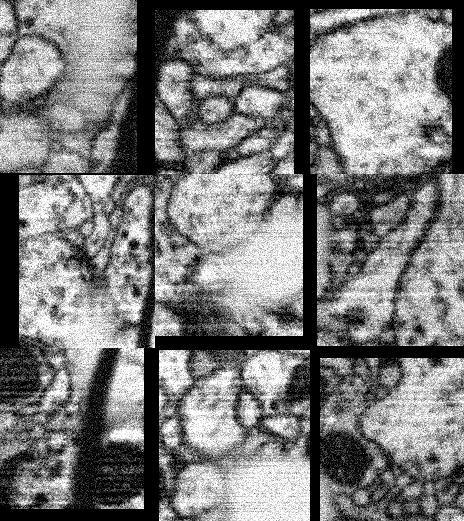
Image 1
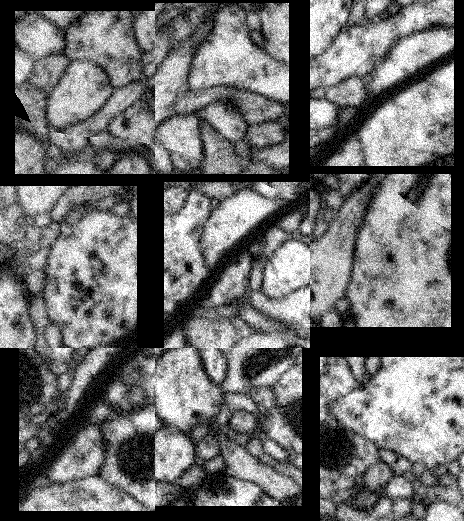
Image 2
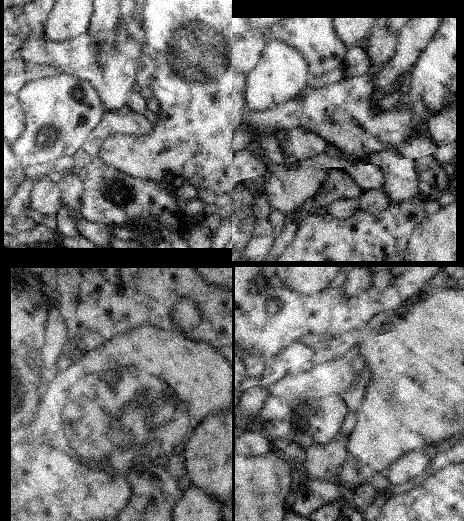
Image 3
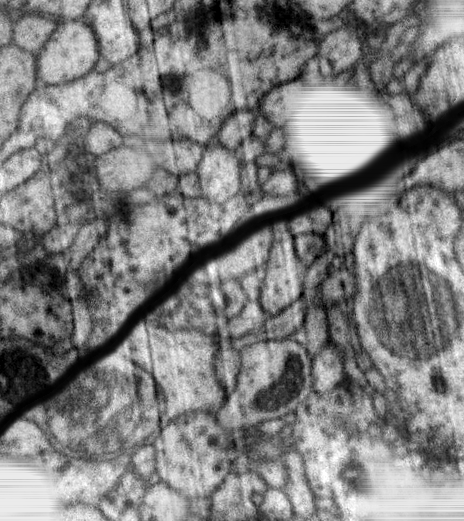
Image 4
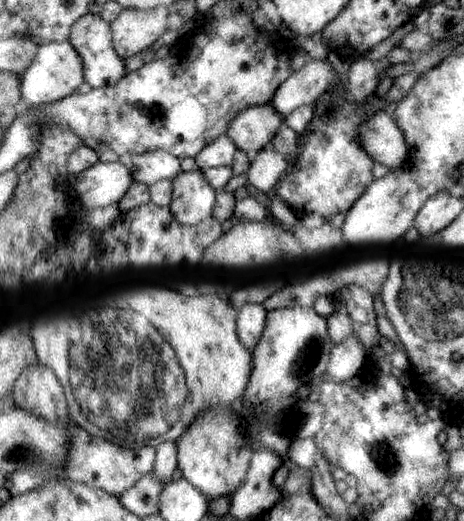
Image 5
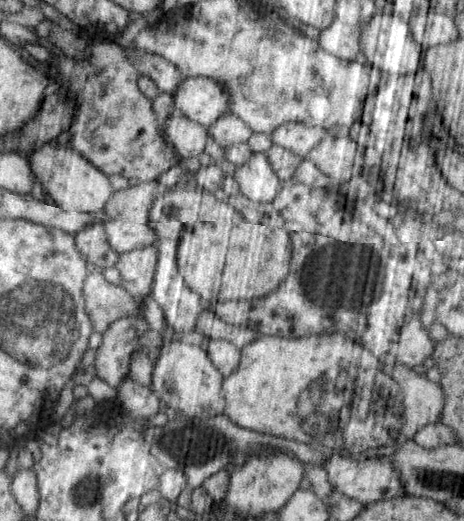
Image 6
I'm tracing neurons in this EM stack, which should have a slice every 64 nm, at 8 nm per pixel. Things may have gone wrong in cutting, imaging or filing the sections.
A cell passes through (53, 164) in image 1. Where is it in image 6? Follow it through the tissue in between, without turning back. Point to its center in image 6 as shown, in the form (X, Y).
(341, 159)

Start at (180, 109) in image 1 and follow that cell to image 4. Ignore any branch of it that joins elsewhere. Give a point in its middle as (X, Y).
(240, 126)

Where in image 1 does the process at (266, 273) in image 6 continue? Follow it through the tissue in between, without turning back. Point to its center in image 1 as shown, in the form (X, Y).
(215, 207)

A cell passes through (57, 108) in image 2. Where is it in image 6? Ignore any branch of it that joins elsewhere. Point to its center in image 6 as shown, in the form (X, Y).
(388, 44)

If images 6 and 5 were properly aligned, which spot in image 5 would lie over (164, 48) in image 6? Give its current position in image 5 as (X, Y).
(284, 71)

